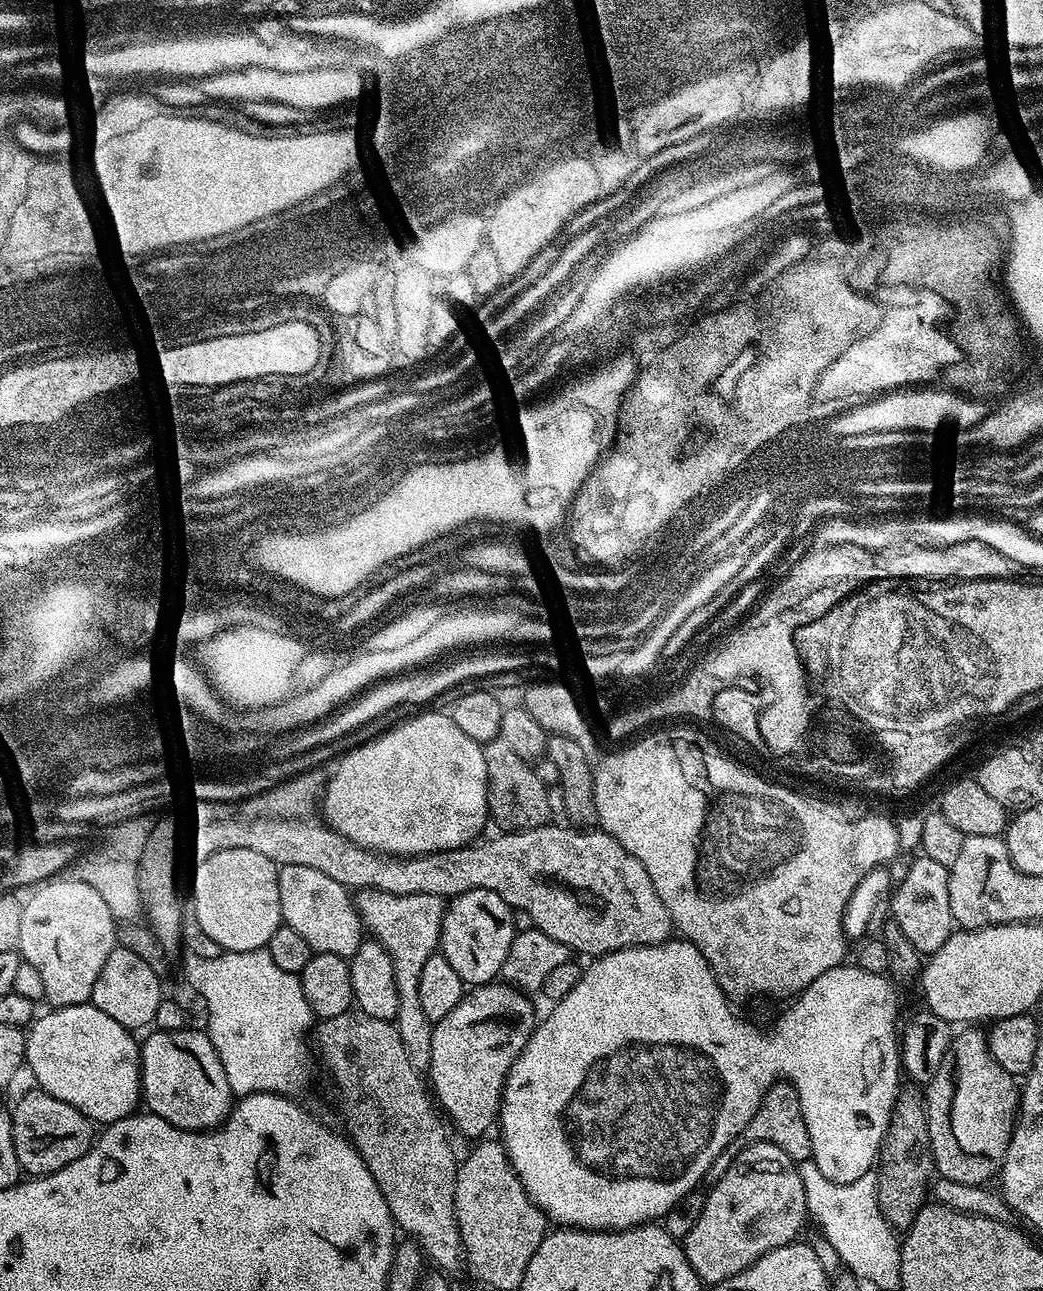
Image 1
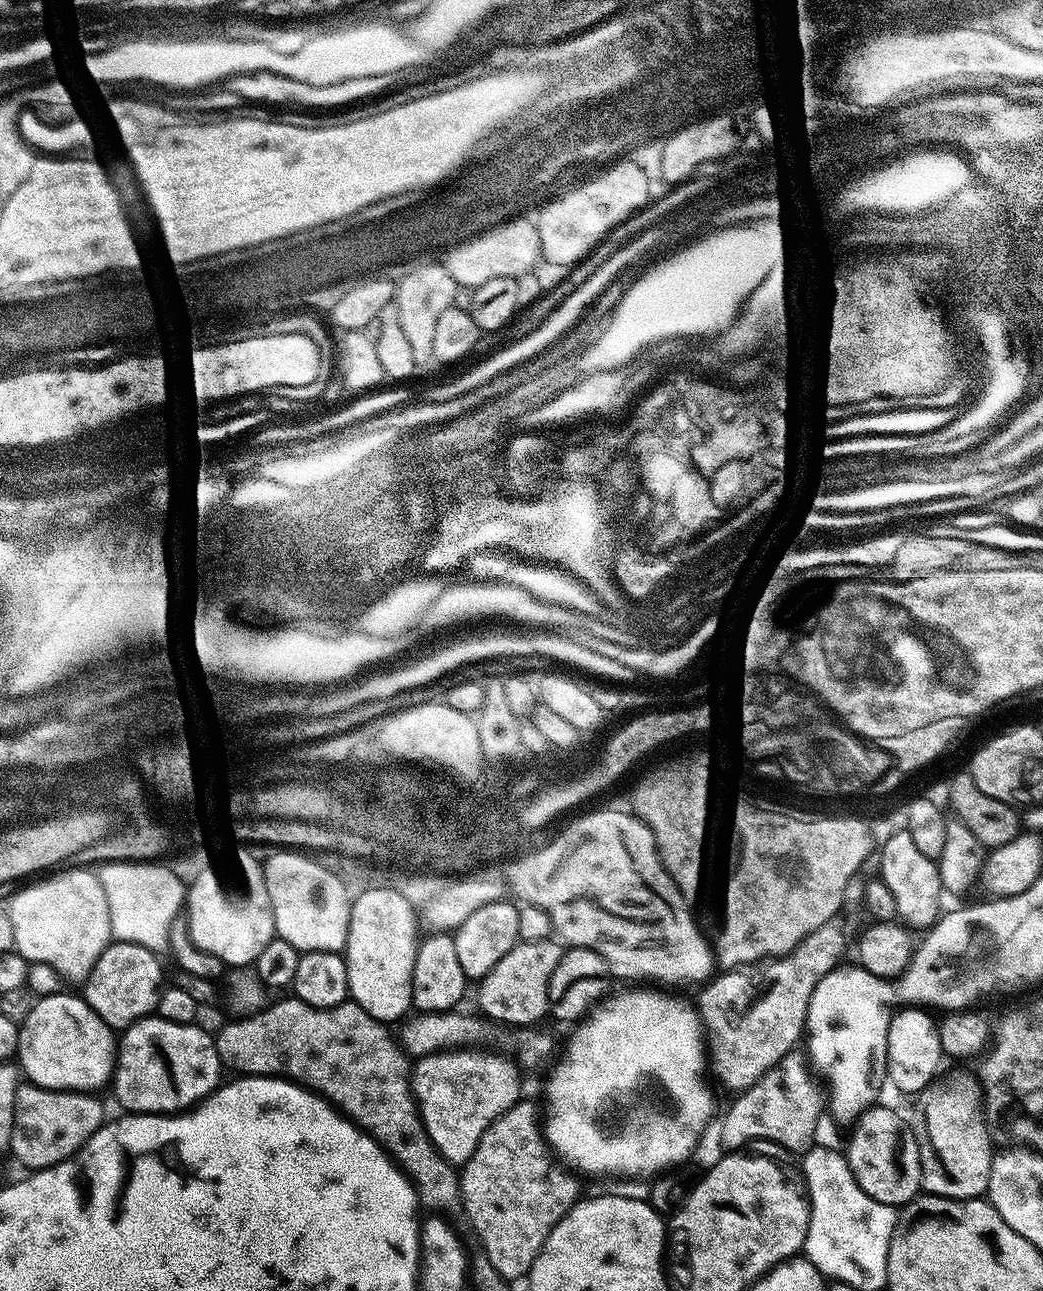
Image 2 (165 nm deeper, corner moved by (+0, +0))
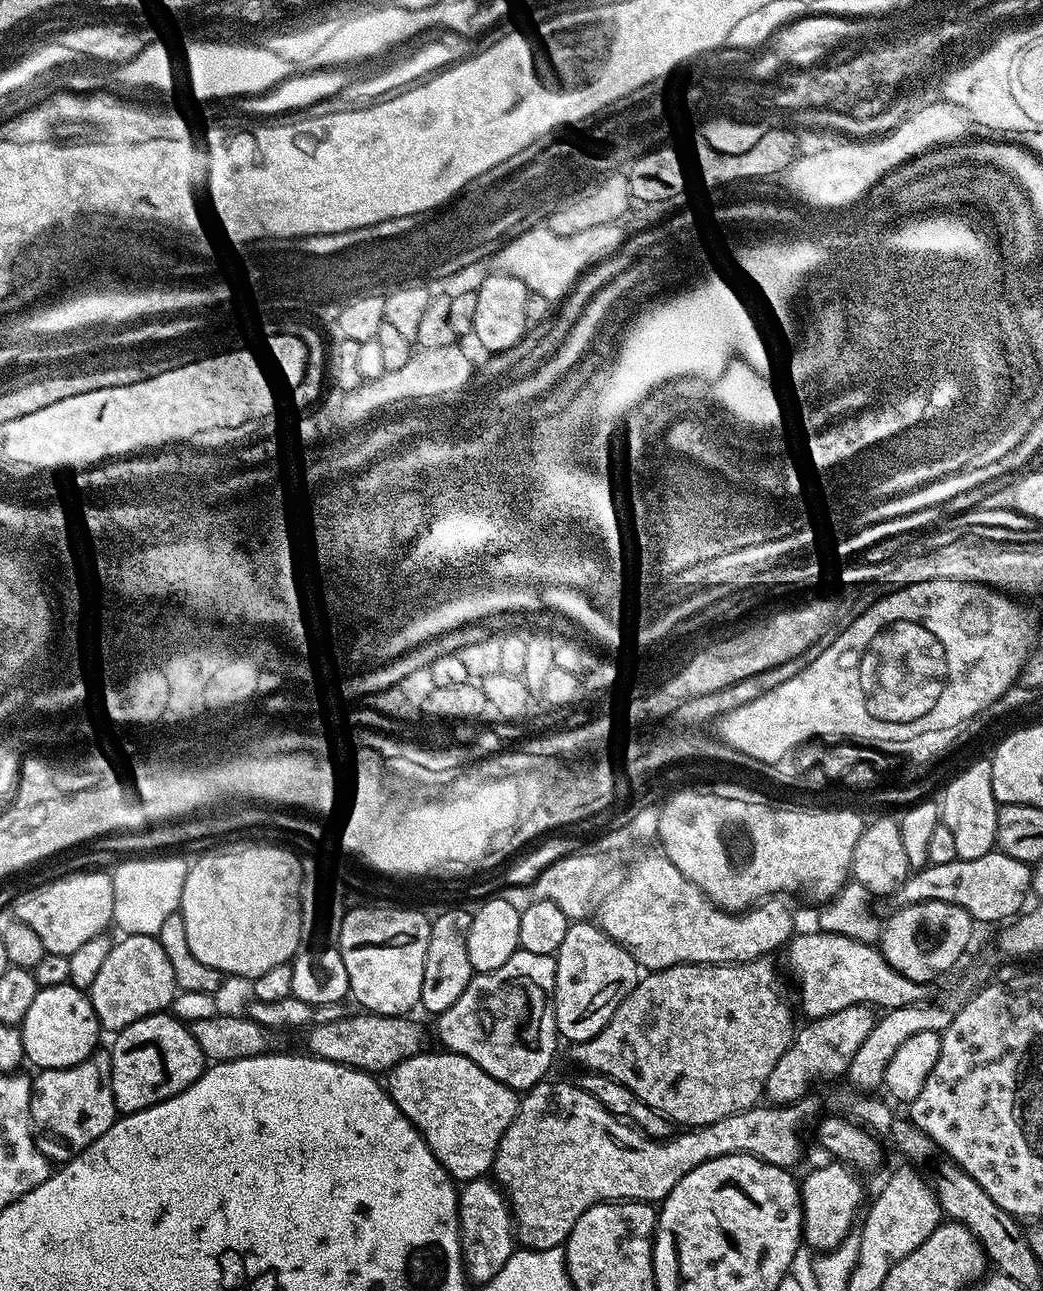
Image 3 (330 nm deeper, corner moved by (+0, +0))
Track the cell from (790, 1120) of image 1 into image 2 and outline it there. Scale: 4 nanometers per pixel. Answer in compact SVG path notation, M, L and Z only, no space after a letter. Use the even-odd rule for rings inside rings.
M787 1052L766 1075L760 1076L758 1082L735 1097L736 1101L729 1106L720 1124L720 1140L725 1144L725 1149L743 1149L751 1145L748 1143L752 1139L769 1140L769 1145L797 1154L803 1154L813 1146L820 1115L826 1112L826 1092L820 1089L819 1082L812 1077L808 1069L809 1061L804 1061L805 1053L801 1052Z

